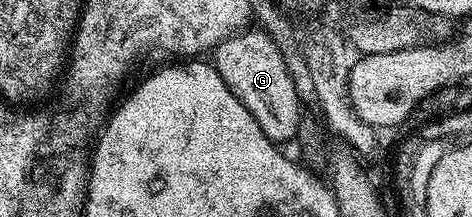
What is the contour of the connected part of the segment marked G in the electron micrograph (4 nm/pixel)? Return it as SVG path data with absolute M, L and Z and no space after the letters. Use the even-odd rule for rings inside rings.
M263 27L245 28L228 37L214 50L214 64L218 75L234 91L234 95L254 115L258 127L266 131L269 139L277 143L291 142L298 131L302 116L300 92L286 67L284 53L276 45L271 34Z

